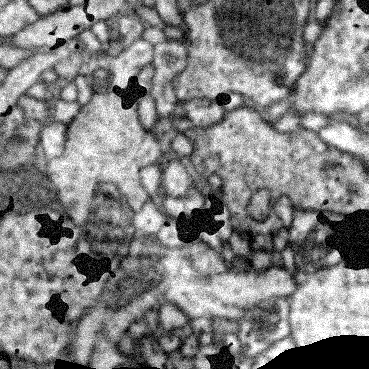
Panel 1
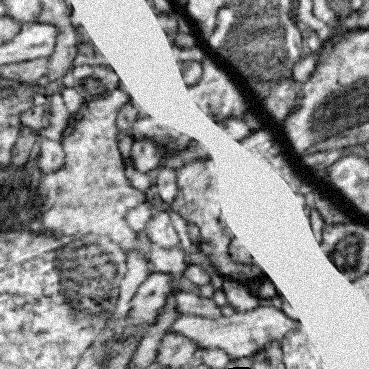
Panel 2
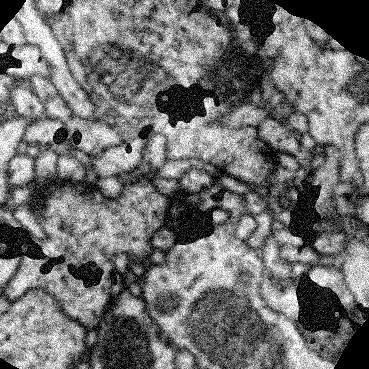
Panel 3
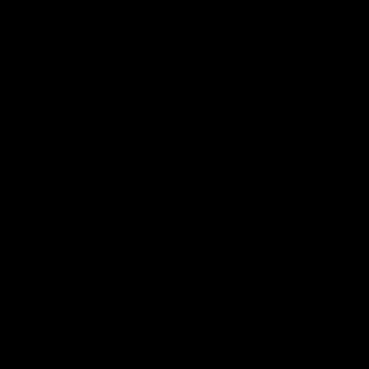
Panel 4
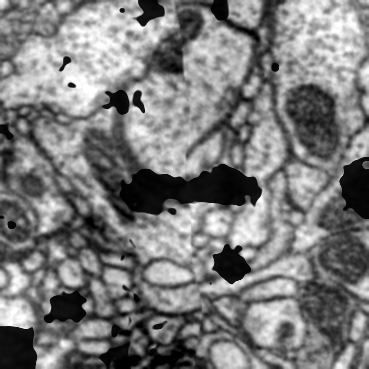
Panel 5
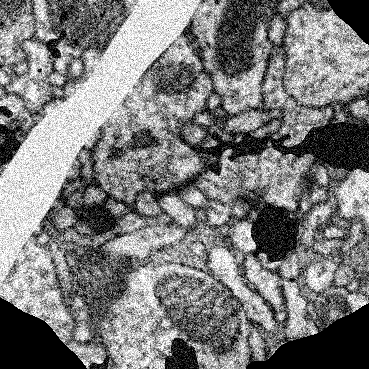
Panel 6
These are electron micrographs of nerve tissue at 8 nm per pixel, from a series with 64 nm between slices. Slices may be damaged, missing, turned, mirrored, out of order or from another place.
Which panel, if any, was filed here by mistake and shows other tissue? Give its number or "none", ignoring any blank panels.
5

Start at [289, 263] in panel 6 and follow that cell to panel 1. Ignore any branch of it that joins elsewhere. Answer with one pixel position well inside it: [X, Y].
[169, 319]

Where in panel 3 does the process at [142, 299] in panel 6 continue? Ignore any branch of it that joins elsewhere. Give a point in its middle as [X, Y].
[146, 41]

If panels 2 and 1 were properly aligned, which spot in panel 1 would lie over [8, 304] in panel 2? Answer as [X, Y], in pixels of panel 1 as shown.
[25, 285]

